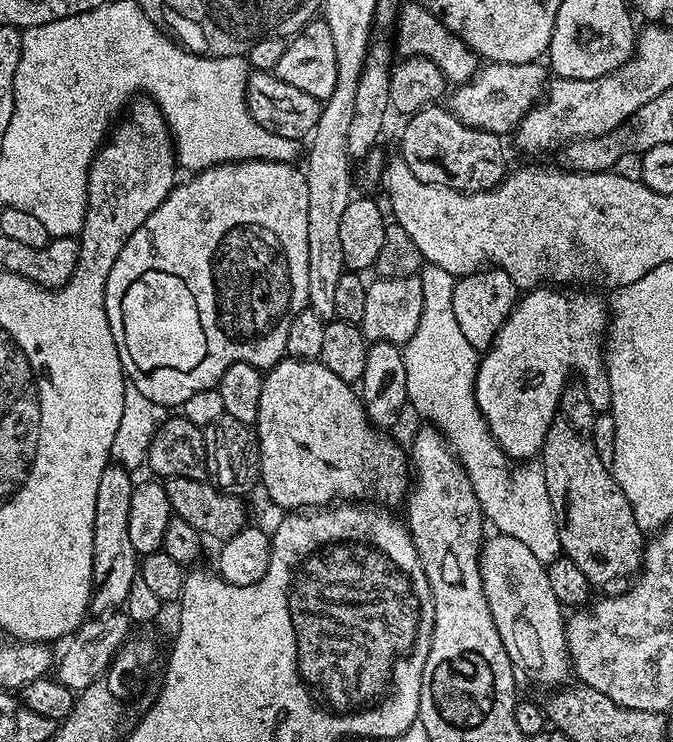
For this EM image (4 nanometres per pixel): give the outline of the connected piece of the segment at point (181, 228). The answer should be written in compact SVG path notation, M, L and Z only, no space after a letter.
M237 160L234 164L215 164L205 172L197 172L188 181L177 183L166 199L130 234L118 262L110 269L110 278L106 278L106 318L110 318L110 330L118 346L120 361L128 384L138 388L139 393L160 403L167 410L179 409L198 390L215 388L222 374L234 366L234 362L246 362L250 366L267 370L285 359L286 333L290 331L290 322L299 312L308 307L308 287L310 277L306 266L310 262L308 245L308 215L306 215L306 178L295 163L279 164L273 160Z

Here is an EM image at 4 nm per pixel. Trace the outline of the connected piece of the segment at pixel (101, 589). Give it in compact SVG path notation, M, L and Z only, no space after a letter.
M112 462L102 470L98 498L94 502L94 566L92 567L91 611L115 613L123 609L134 578L138 575L138 557L130 543L130 498L134 487L133 473Z

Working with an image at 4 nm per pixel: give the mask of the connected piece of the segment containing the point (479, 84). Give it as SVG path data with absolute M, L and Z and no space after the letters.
M543 63L535 64L490 64L473 74L471 80L459 85L452 96L450 110L460 121L471 128L481 128L497 134L511 133L520 124L520 119L541 103L550 80L550 72Z

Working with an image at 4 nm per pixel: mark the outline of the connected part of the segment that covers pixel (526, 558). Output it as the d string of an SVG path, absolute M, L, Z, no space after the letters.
M492 534L480 545L480 573L482 588L486 590L486 602L490 602L490 618L494 618L498 638L502 638L502 646L506 646L506 654L513 668L523 675L525 672L530 679L537 680L540 684L563 685L569 679L567 676L570 676L568 643L564 629L566 612L550 586L547 567L538 558L534 558L534 553L523 542L518 542L518 538Z

